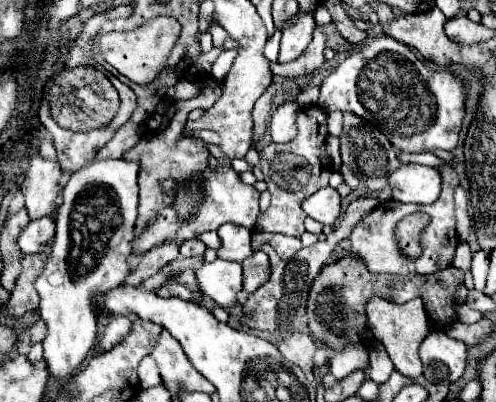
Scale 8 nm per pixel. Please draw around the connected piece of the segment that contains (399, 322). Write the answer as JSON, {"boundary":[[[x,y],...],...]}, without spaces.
{"boundary":[[[369,298],[367,302],[367,322],[369,322],[369,328],[375,336],[375,340],[379,340],[391,362],[395,364],[395,370],[401,372],[403,376],[407,378],[417,378],[419,376],[419,344],[423,342],[423,338],[429,334],[429,316],[427,316],[427,310],[423,306],[423,300],[421,298],[413,298],[405,304],[393,304],[385,298]]]}

